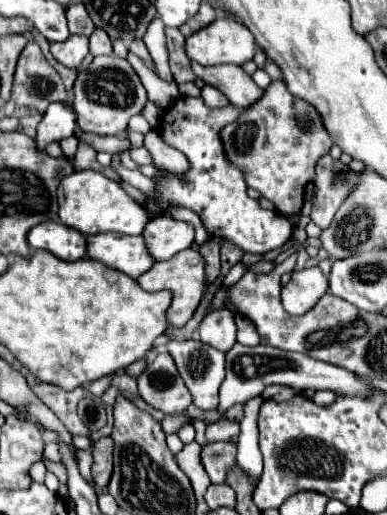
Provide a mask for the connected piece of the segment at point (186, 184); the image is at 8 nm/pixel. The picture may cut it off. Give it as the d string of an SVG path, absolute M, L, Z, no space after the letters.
M180 97L178 103L162 115L162 139L188 157L190 171L182 177L164 171L164 177L156 179L160 199L148 197L150 205L146 209L150 215L164 215L166 203L176 203L200 215L206 231L210 233L210 241L198 247L206 259L208 283L220 275L220 239L232 241L246 253L268 253L282 247L292 235L292 225L286 217L282 217L278 211L262 209L258 201L248 197L244 171L226 159L220 131L228 123L234 123L238 115L240 109L232 105L226 105L222 109L206 107L202 97Z

